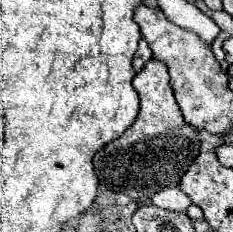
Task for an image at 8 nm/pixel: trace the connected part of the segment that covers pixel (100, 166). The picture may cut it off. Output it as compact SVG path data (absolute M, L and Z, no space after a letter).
M150 58L132 84L140 96L138 118L120 138L106 144L94 156L94 168L100 184L116 192L124 190L134 200L142 200L180 182L200 152L200 134L194 126L184 122L168 84L168 68L160 60Z

